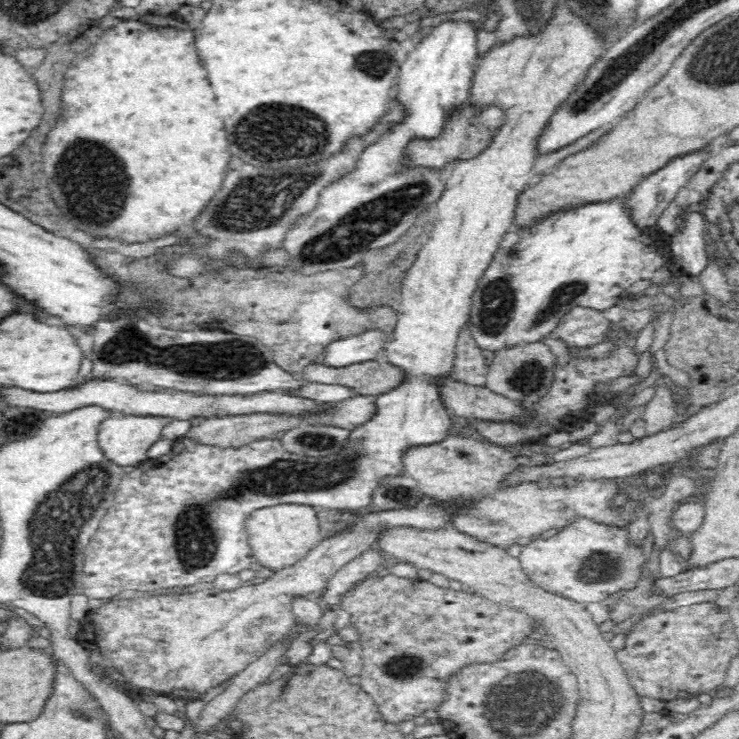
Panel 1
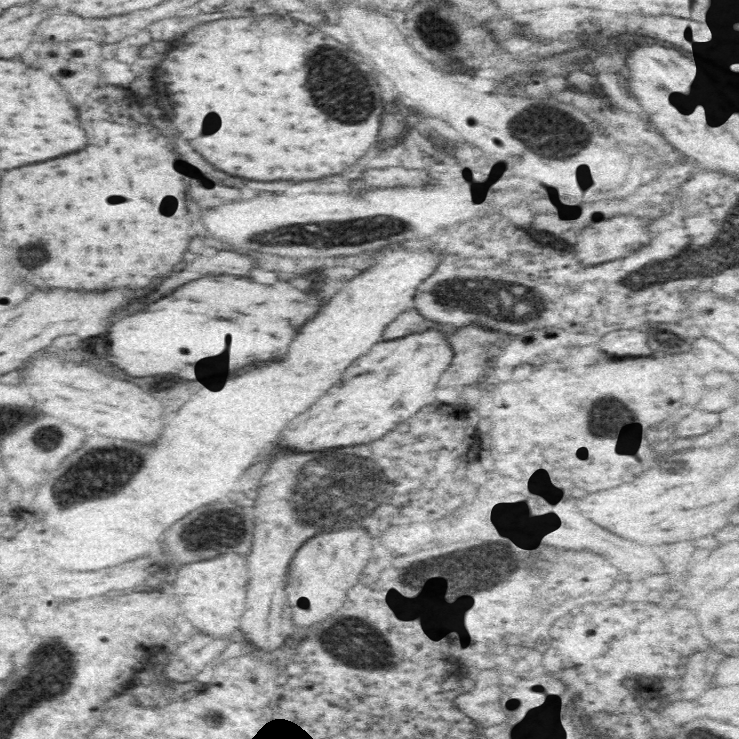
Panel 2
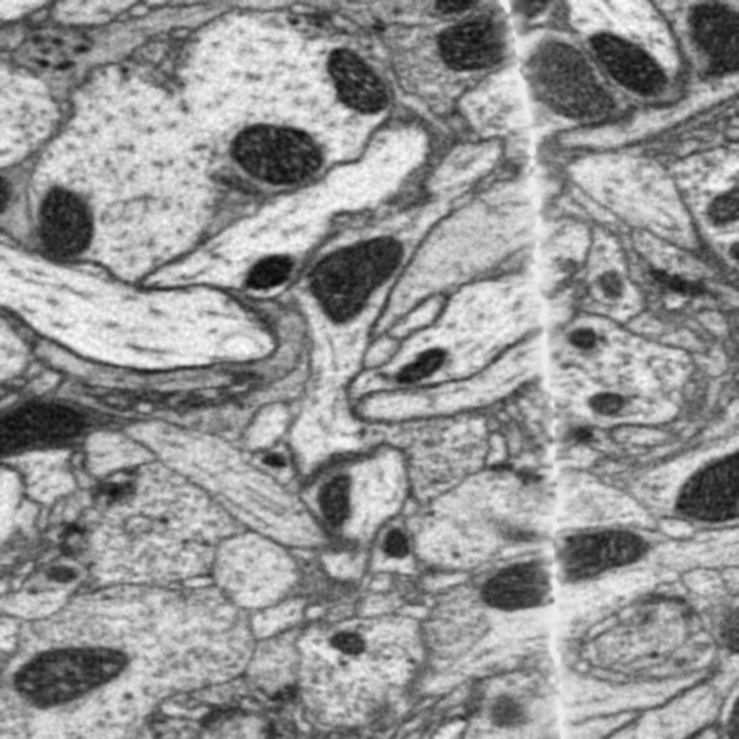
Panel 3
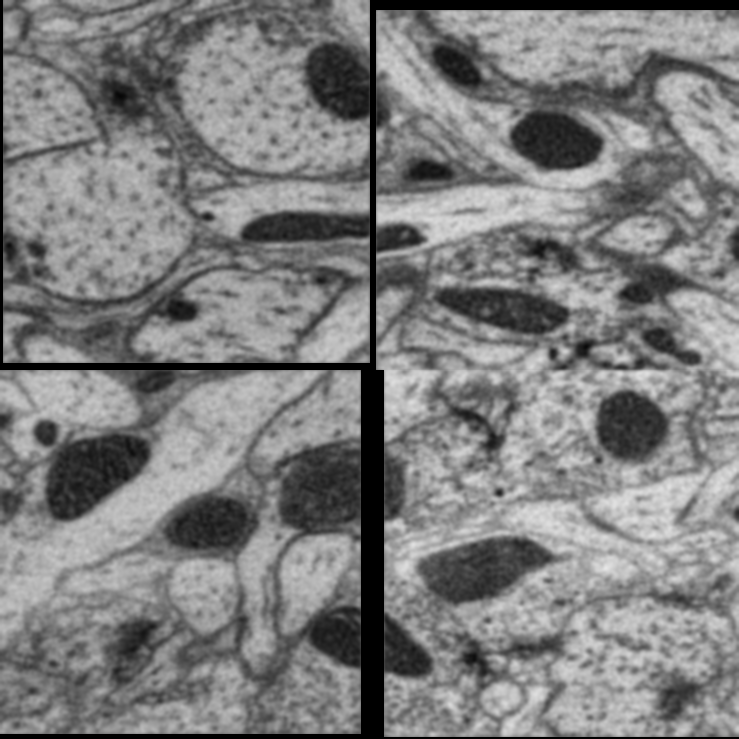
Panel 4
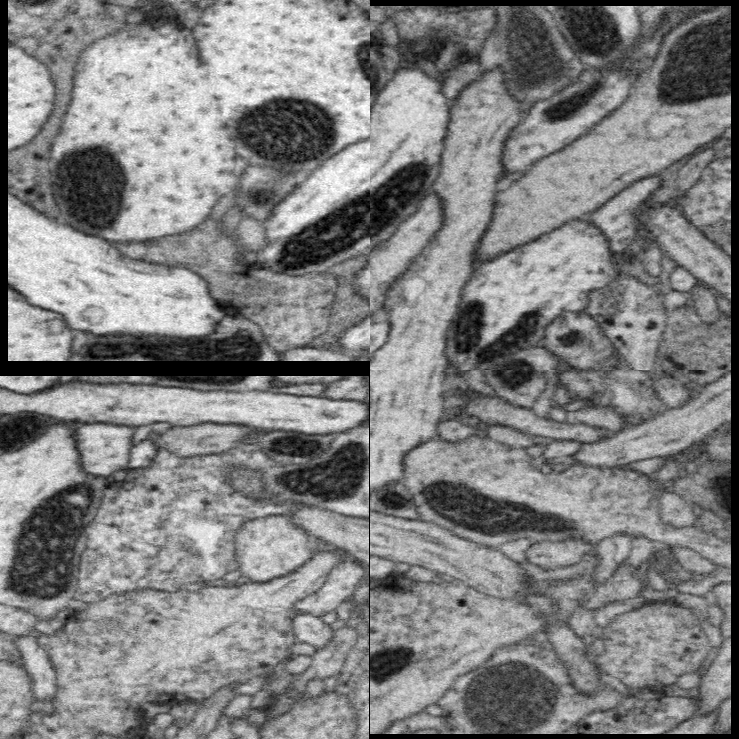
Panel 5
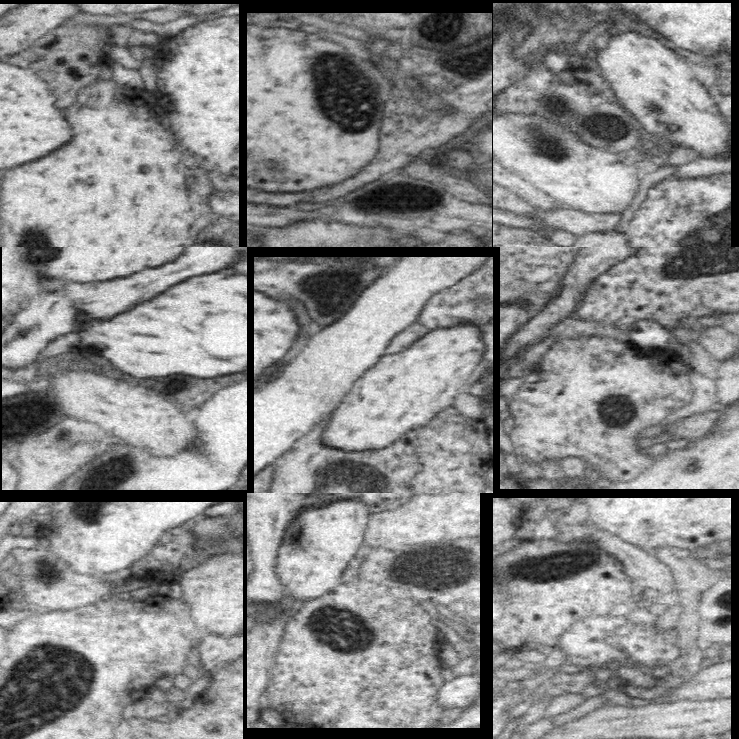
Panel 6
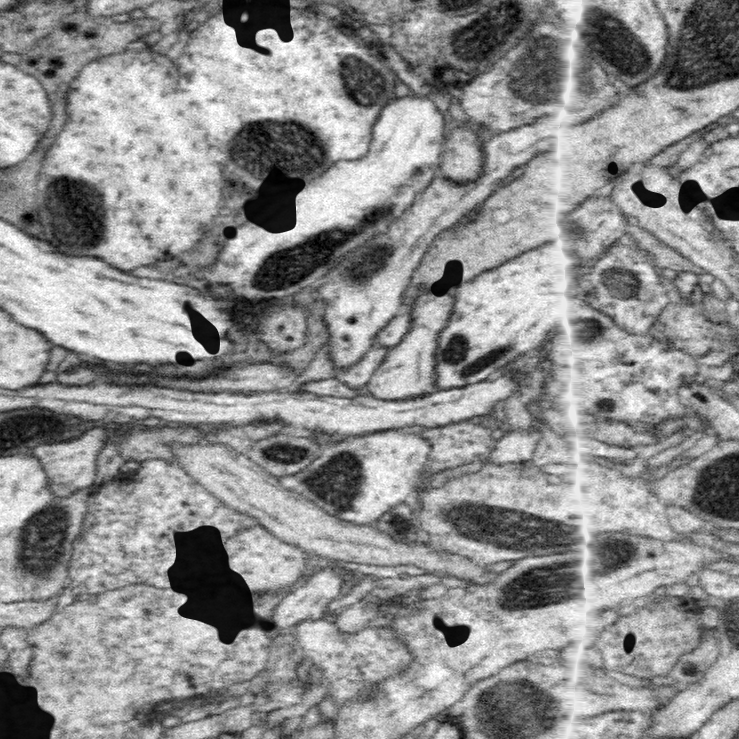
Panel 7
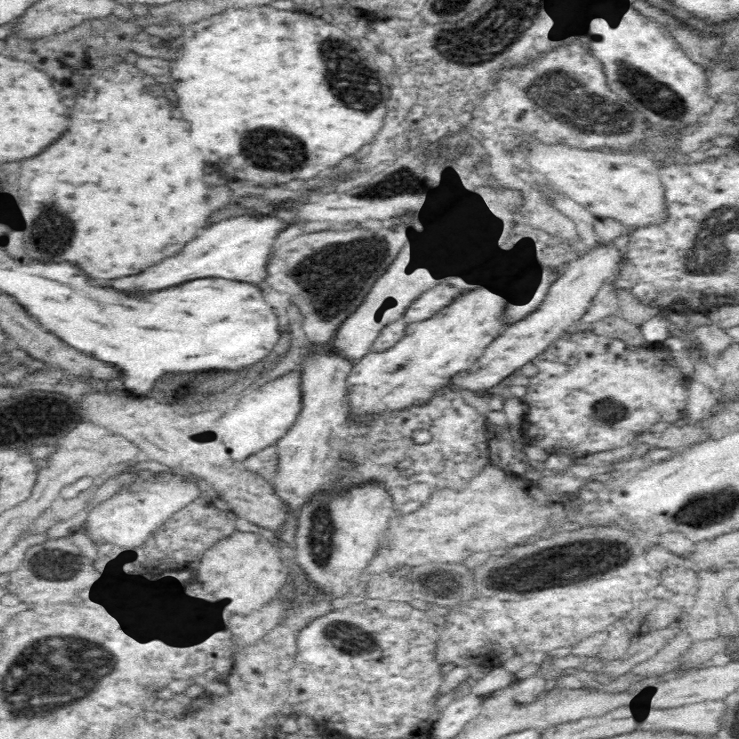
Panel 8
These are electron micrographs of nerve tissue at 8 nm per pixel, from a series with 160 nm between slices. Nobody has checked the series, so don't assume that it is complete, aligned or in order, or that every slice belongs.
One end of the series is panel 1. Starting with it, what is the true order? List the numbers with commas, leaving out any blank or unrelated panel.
1, 5, 7, 3, 8, 6, 2, 4

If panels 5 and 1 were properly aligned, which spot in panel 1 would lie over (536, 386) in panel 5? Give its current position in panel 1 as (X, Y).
(545, 391)

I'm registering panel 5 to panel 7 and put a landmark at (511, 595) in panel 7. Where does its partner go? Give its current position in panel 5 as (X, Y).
(502, 582)

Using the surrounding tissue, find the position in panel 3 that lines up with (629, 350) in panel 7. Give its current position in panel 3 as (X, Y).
(628, 351)

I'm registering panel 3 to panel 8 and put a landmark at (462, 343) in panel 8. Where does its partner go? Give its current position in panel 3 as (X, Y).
(463, 350)

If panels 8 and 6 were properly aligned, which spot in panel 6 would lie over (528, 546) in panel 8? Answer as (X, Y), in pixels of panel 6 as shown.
(519, 551)

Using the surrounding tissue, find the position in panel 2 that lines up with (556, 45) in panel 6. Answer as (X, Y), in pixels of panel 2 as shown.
(565, 42)

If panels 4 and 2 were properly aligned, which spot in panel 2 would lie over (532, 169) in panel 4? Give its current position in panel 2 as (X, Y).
(526, 160)

